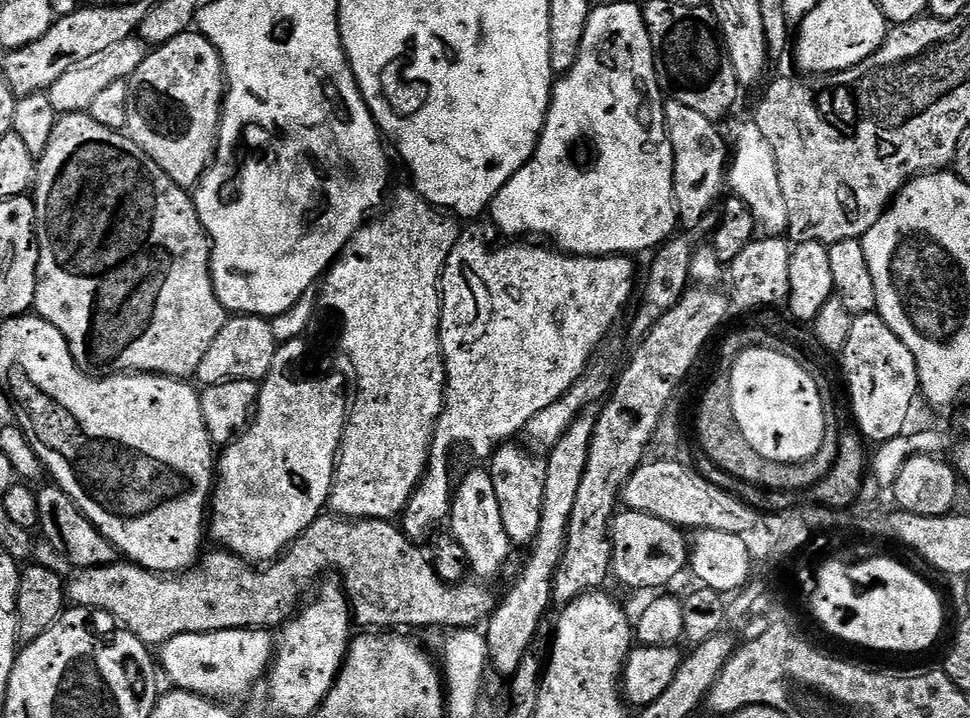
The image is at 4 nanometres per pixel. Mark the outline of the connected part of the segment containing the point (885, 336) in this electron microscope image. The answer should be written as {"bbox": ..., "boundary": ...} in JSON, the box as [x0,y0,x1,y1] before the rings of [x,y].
{"bbox":[842,312,920,442],"boundary":[[[867,312],[853,319],[850,326],[850,338],[846,338],[846,346],[842,353],[844,359],[844,380],[848,383],[848,396],[852,399],[852,412],[856,415],[854,424],[865,441],[883,442],[900,436],[906,432],[904,423],[912,412],[912,403],[920,392],[918,366],[914,362],[914,354],[906,350],[906,342],[886,326],[886,322],[876,312]]]}

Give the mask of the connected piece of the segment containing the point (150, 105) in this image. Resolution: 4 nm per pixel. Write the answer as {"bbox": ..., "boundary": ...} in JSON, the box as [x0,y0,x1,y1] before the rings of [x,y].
{"bbox":[126,30,226,190],"boundary":[[[189,30],[178,34],[178,38],[170,38],[170,42],[153,47],[147,53],[142,62],[142,66],[138,66],[138,70],[134,70],[134,74],[127,79],[128,81],[128,122],[126,125],[127,135],[130,137],[131,143],[147,159],[151,160],[153,164],[159,166],[161,170],[170,177],[174,183],[179,184],[181,188],[188,190],[193,187],[203,176],[205,168],[211,161],[216,143],[216,130],[220,120],[220,109],[222,107],[222,95],[226,90],[222,69],[220,66],[220,55],[212,43],[208,41],[199,30]]]}

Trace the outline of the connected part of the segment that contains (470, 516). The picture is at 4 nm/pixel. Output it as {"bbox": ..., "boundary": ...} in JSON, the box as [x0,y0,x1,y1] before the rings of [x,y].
{"bbox":[450,466,514,582],"boundary":[[[476,466],[464,477],[459,477],[452,493],[452,511],[450,513],[450,535],[462,550],[466,550],[468,567],[473,577],[484,582],[492,582],[504,568],[508,555],[514,552],[514,545],[502,526],[502,510],[498,510],[498,494],[494,494],[492,473],[487,467]]]}

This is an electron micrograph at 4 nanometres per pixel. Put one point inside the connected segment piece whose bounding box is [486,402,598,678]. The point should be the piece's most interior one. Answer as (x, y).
(512, 627)

